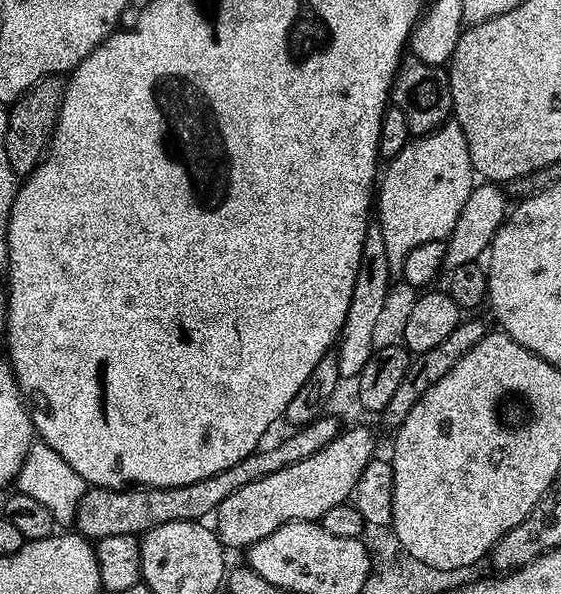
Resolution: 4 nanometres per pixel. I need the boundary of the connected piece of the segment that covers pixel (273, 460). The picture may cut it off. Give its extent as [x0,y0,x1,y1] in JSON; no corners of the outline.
[73,413,340,541]

